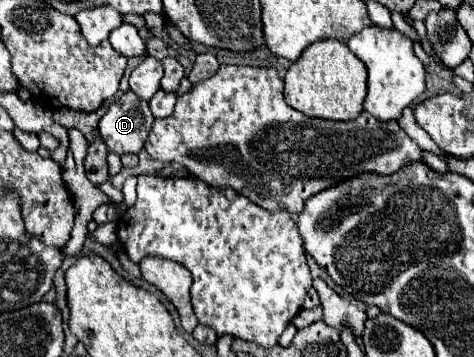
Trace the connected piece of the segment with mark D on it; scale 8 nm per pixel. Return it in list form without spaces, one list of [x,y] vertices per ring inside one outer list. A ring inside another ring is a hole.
[[[125,91],[119,101],[111,103],[99,119],[99,135],[107,149],[117,155],[139,153],[151,131],[153,115],[147,101],[137,99],[133,91]]]

